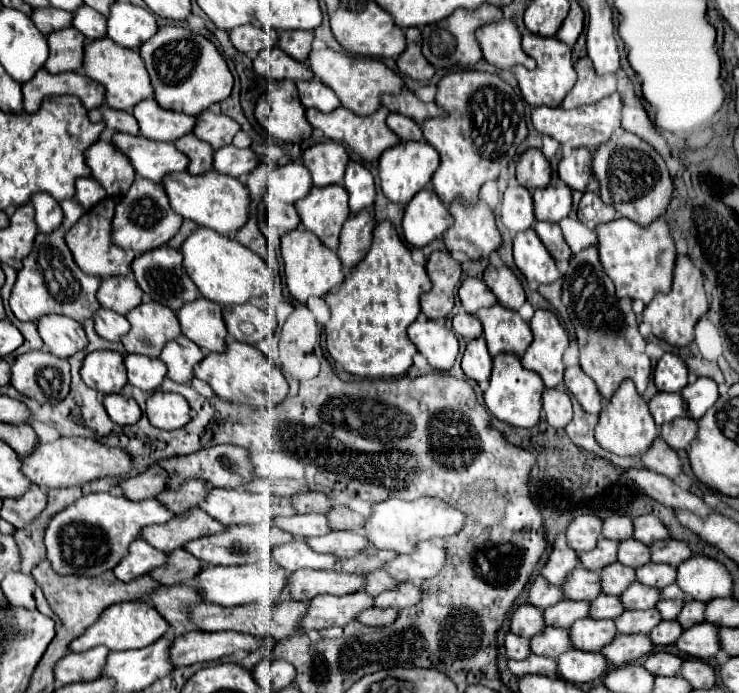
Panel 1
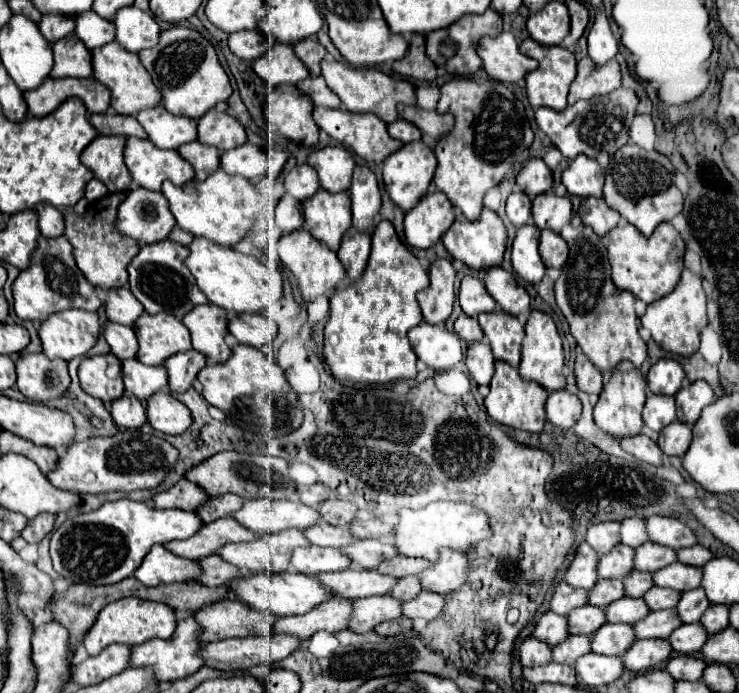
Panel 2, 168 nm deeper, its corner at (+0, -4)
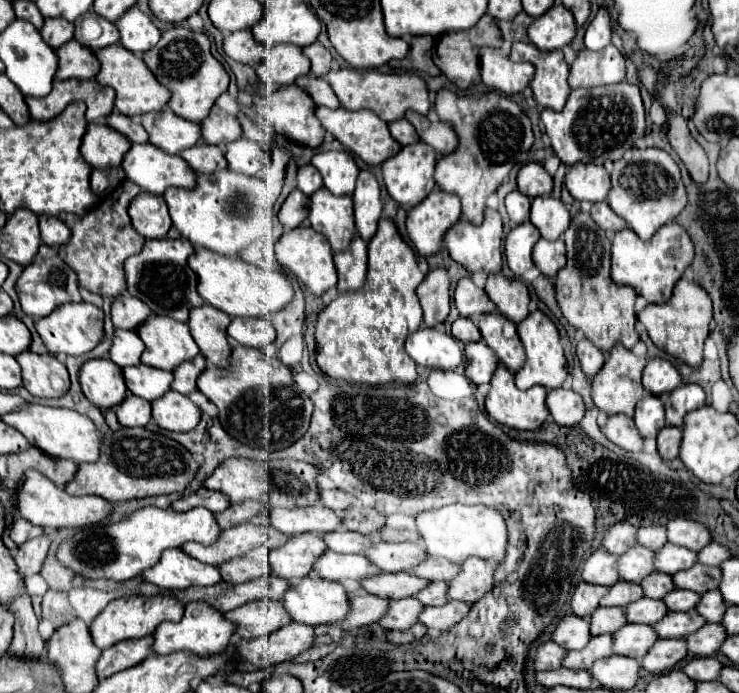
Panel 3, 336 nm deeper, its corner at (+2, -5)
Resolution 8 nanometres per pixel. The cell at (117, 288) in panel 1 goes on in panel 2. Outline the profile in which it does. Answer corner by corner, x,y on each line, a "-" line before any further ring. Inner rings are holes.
128,287
110,289
104,307
106,307
108,319
122,325
134,325
140,313
144,313
144,307
140,305
140,301
132,295

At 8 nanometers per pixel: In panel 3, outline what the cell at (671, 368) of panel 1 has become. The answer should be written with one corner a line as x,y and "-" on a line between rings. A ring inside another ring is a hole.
654,358
648,360
646,368
642,370
642,386
650,394
666,394
680,386
680,374
678,370
666,360
666,358

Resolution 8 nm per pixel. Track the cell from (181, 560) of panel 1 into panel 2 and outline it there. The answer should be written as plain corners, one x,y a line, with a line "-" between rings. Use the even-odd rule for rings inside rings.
208,555
208,557
200,559
198,563
202,567
202,573
192,581
200,583
200,585
206,585
206,587
226,585
228,581
232,581
232,577
238,575
238,569
234,565
228,565
226,561
222,561
216,555

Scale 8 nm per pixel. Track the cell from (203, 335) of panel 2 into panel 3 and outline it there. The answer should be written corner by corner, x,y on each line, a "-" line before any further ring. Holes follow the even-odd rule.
210,304
190,310
188,326
192,338
196,340
200,354
218,368
226,368
230,358
230,346
226,340
228,324
230,324
230,316

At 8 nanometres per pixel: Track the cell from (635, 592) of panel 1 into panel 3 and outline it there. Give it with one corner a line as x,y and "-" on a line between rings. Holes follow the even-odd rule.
674,590
664,598
668,610
692,610
700,602
700,594
692,590

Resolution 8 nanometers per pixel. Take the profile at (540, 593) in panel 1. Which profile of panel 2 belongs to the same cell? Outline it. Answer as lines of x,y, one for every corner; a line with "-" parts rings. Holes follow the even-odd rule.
560,581
560,583
556,583
554,593
550,597
550,609
554,613
558,613
558,615
566,615
570,609
586,605
586,601
588,601
586,595
588,595
588,591
584,591
584,589
572,589
564,581

